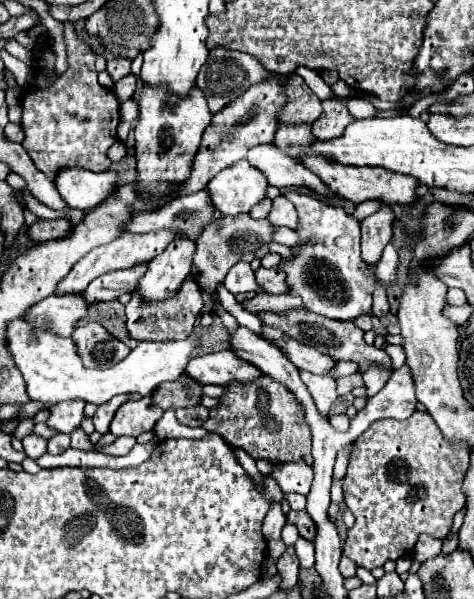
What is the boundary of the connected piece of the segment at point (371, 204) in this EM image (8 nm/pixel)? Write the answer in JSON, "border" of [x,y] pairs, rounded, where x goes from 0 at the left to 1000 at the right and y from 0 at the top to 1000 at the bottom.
{"border":[[[770,336],[753,342],[745,361],[762,371],[774,361],[791,356],[806,342],[804,336]]]}

